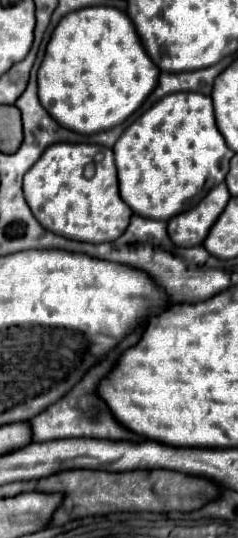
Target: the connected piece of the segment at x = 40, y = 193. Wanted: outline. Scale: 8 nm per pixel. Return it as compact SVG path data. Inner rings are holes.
M55 143L23 177L25 201L35 219L55 235L87 243L117 239L129 225L131 209L119 197L113 151L101 145Z

